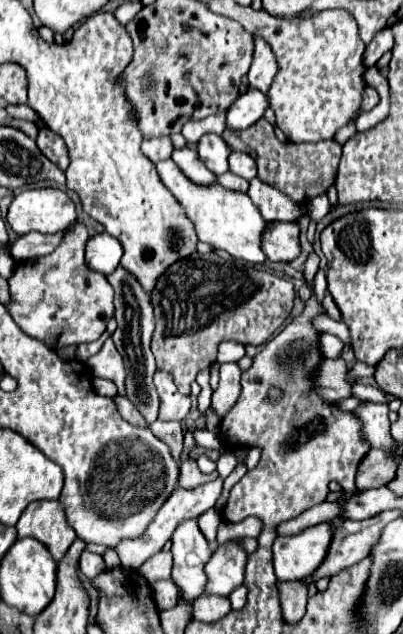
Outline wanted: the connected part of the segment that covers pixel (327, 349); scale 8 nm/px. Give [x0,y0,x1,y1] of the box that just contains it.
[320,333,344,359]

